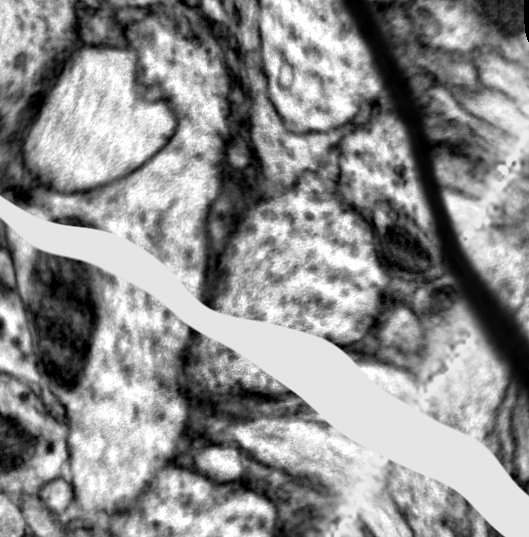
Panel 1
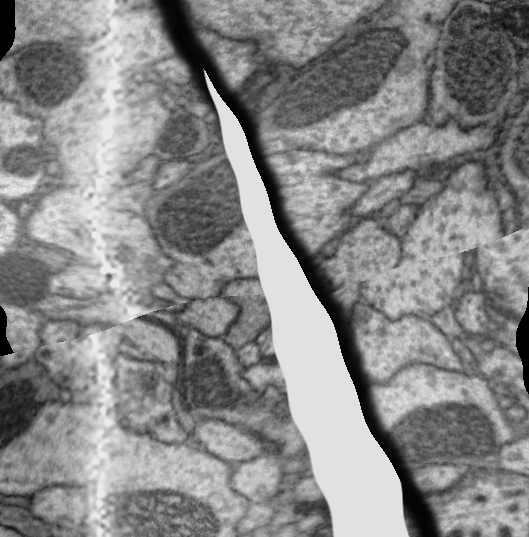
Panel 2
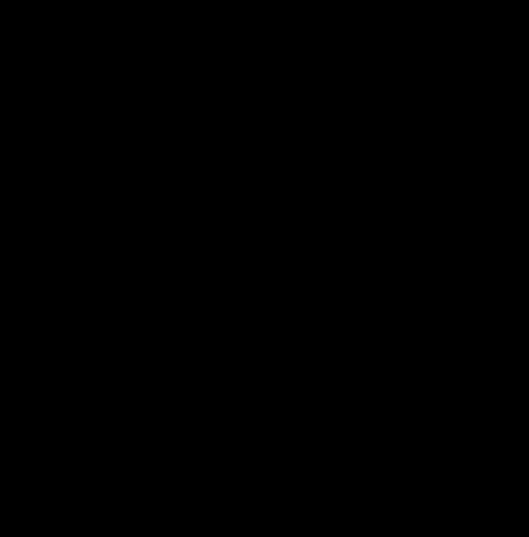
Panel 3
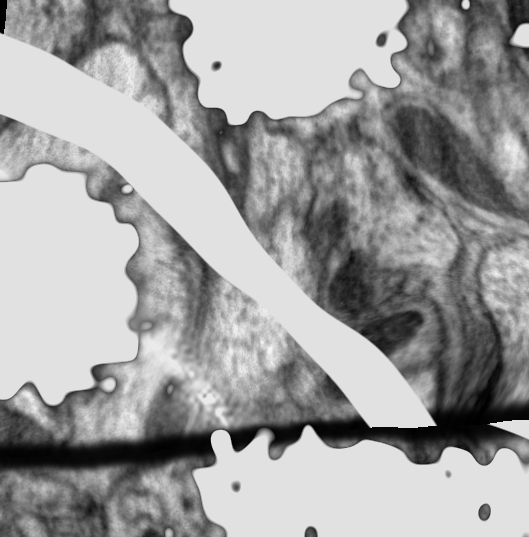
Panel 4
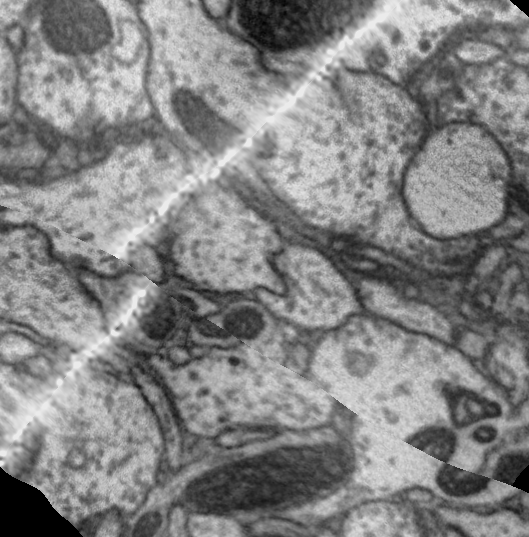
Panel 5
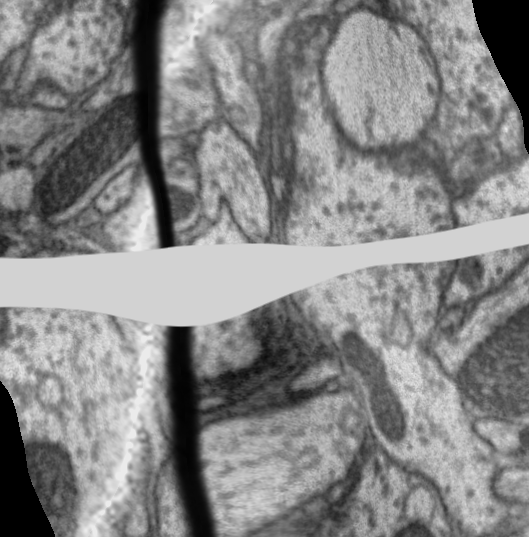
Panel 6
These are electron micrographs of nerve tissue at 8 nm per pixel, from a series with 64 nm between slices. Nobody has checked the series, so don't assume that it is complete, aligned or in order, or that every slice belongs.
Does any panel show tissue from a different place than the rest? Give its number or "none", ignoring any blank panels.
2

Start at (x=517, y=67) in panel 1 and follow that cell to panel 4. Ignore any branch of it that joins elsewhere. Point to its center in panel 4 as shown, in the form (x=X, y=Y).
(x=527, y=110)

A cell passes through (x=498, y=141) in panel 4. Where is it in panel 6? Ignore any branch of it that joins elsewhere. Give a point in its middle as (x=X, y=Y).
(x=11, y=190)

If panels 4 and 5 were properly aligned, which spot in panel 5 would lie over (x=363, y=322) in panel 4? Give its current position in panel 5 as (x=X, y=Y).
(x=182, y=319)

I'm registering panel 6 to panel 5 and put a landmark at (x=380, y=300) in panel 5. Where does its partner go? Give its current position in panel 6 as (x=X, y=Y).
(x=234, y=99)

